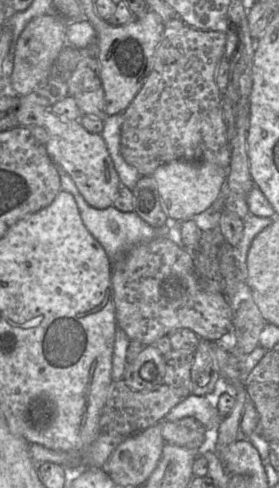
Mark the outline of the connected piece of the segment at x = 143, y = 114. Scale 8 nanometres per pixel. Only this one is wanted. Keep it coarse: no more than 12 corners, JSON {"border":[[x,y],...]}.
{"border":[[164,23],[123,112],[140,176],[172,161],[228,169],[215,73],[227,35]]}

